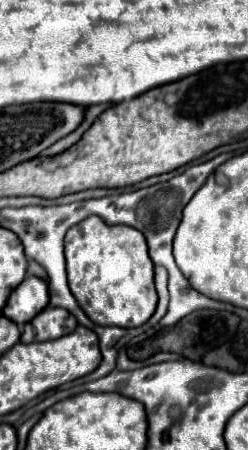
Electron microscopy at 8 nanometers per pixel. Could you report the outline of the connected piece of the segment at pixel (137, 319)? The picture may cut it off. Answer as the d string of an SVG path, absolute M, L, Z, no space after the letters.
M89 216L69 228L65 236L69 290L83 312L99 326L135 328L145 324L157 308L153 262L145 236L131 226L109 226L99 216Z

